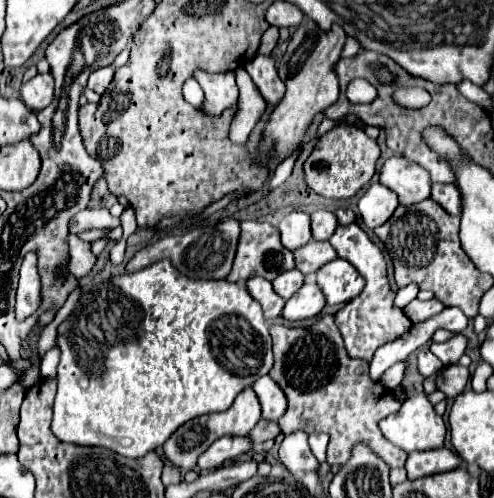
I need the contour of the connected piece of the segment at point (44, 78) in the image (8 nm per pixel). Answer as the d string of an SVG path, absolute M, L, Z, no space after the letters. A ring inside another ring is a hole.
M37 74L33 80L25 82L21 86L21 100L33 112L47 108L53 100L53 76Z

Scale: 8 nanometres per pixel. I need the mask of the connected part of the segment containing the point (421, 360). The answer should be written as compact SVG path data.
M421 348L419 354L417 354L417 370L423 378L435 374L437 370L441 370L441 360L429 350L429 348Z

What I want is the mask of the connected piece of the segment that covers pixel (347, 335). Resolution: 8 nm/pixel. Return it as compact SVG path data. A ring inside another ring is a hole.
M355 222L349 224L349 226L337 226L337 230L335 230L335 234L331 236L329 242L331 242L331 246L337 250L337 254L341 258L351 262L361 272L361 276L367 282L363 292L357 298L353 298L349 304L345 304L343 310L339 310L335 314L335 322L337 322L339 330L341 330L343 340L345 340L347 354L351 358L371 360L379 346L383 346L387 342L393 342L399 336L403 336L411 328L411 320L405 316L403 310L393 308L395 292L389 290L385 258L383 258L381 250L369 240L369 236Z

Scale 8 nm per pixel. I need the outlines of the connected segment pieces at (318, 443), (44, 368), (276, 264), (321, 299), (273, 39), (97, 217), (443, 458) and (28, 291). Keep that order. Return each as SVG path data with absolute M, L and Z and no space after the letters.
M311 434L309 436L309 444L311 444L311 450L315 454L315 458L325 464L325 450L327 450L327 442L329 442L329 436L327 434Z
M51 348L40 363L40 376L43 380L51 380L55 378L55 372L57 372L57 358L59 358L59 350L57 348Z
M243 220L241 222L243 228L243 236L239 240L239 248L237 248L237 256L233 262L233 270L227 276L229 282L243 282L249 280L253 276L261 276L265 280L273 280L275 276L293 270L295 262L293 262L293 252L287 250L281 240L279 240L279 230L267 222L253 222L253 220Z
M307 280L287 302L283 308L283 318L297 322L297 320L307 320L315 318L325 306L325 296L317 282Z
M271 26L263 38L261 38L261 48L259 48L259 54L271 54L271 50L275 48L277 44L277 38L279 38L279 30L275 26Z
M85 208L85 210L77 212L77 216L71 218L69 232L79 234L79 232L91 230L91 228L117 228L119 224L121 224L119 218L113 218L107 208L99 208L99 210Z
M435 448L435 450L425 450L425 452L411 452L407 458L407 474L409 478L423 478L427 474L439 474L445 470L453 470L461 466L463 460L451 452L449 448Z
M35 252L27 254L21 266L19 288L17 288L17 316L23 320L33 314L39 306L39 274Z

